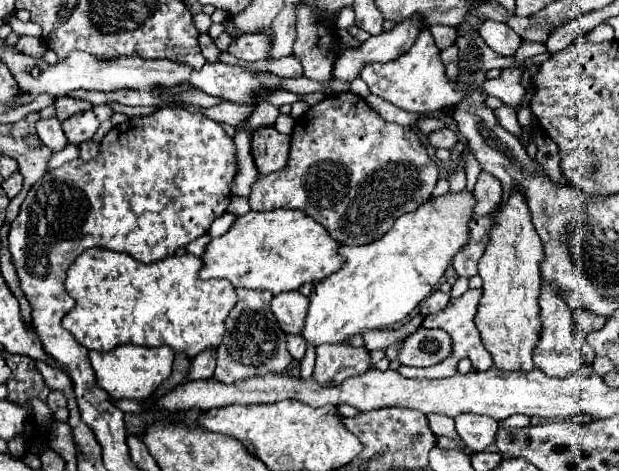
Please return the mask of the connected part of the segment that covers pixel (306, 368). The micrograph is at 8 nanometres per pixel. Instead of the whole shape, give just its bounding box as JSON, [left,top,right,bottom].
[300,346,316,378]

